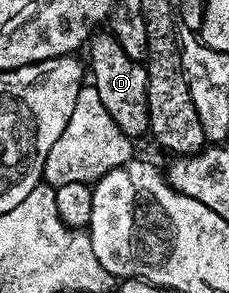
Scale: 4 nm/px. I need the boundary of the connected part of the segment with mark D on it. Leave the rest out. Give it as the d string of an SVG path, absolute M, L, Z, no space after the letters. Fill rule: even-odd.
M96 33L89 40L91 63L89 59L89 79L97 89L101 102L105 105L118 129L132 141L138 135L148 134L151 122L147 112L147 69L140 60L131 59L110 33Z

